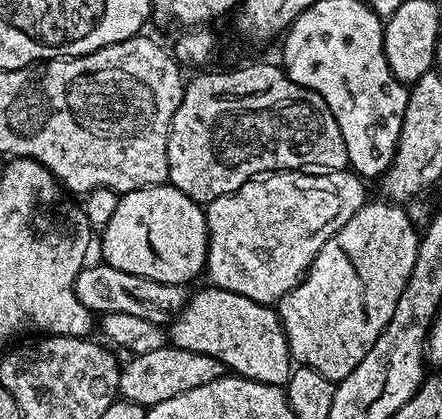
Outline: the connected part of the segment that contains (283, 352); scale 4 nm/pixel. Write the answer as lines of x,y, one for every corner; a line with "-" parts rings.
205,286
187,301
186,308
168,325
168,340
173,347
208,354
233,375
256,382
285,386
290,381
290,347
277,311
271,305
252,302
244,294

